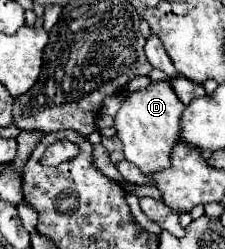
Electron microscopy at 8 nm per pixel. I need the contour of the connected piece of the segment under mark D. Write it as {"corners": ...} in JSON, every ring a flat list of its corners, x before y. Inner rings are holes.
{"corners":[[167,81,151,83,149,87,125,97,125,103,115,115,115,129,117,137,123,143,125,159,137,165,147,175,171,167,171,149,181,141,179,133,183,109,185,105,179,101]]}

